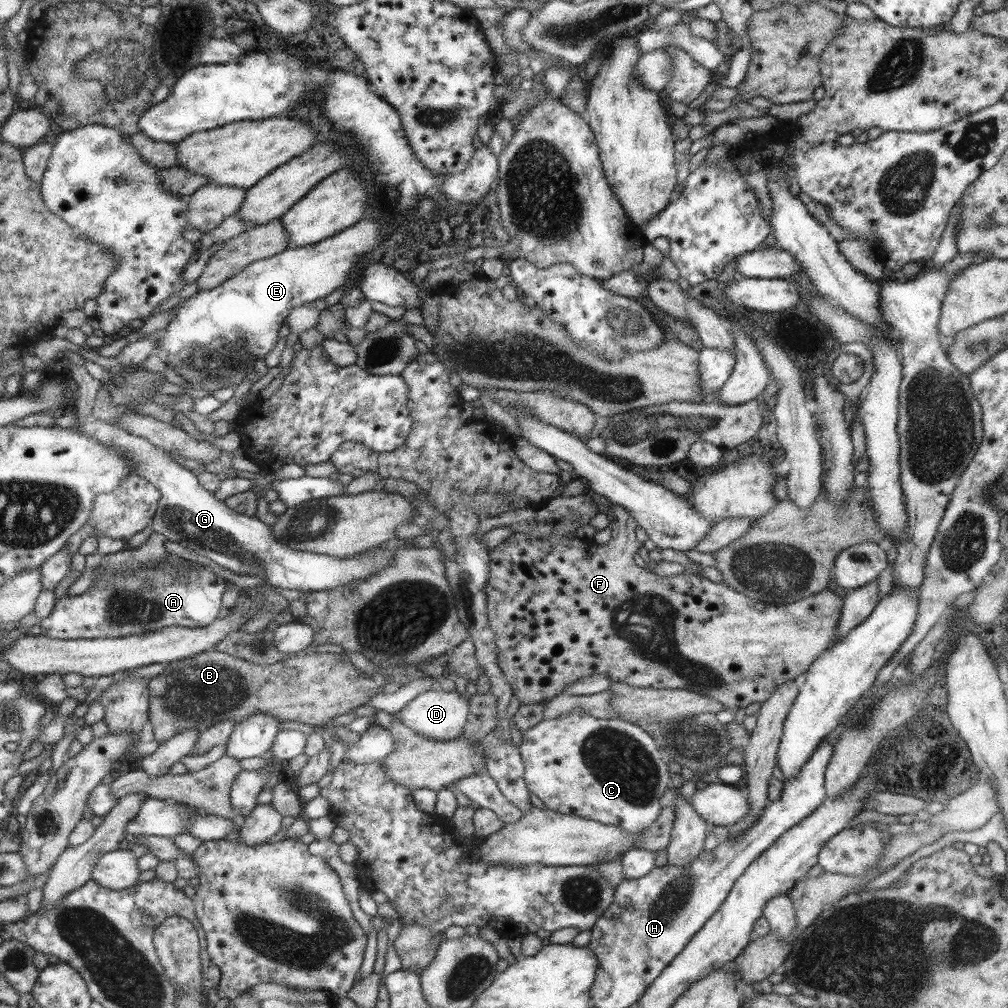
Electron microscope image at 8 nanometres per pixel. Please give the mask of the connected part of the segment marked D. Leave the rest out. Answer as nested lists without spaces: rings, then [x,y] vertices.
[[[434,687],[411,699],[405,707],[399,712],[399,720],[409,730],[416,731],[417,734],[425,736],[425,738],[433,738],[433,740],[453,740],[463,732],[465,716],[468,716],[467,710],[468,696],[457,694],[456,690],[451,692],[442,691],[440,688]]]

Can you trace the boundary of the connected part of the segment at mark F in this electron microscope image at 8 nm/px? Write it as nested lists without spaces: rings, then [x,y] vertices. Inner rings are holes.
[[[611,503],[610,506],[607,506],[608,510],[605,513],[608,526],[611,529],[610,539],[606,544],[598,545],[594,544],[592,540],[587,542],[587,554],[585,554],[585,542],[583,540],[579,540],[579,538],[575,538],[575,536],[571,536],[571,533],[567,533],[565,535],[557,535],[555,533],[549,533],[549,535],[543,535],[543,537],[529,537],[527,533],[511,533],[504,541],[500,544],[497,544],[491,551],[488,552],[488,584],[485,585],[485,594],[487,595],[487,604],[488,604],[488,626],[491,628],[491,631],[496,636],[496,647],[497,647],[497,664],[503,674],[503,676],[508,681],[508,685],[511,687],[512,692],[517,698],[518,702],[521,705],[527,704],[536,704],[541,703],[551,697],[558,695],[563,692],[565,686],[570,685],[571,683],[579,680],[583,677],[591,676],[591,674],[601,674],[601,676],[607,676],[611,683],[625,683],[629,686],[637,687],[637,688],[653,688],[655,690],[661,689],[675,689],[681,688],[681,690],[693,690],[697,692],[697,694],[701,694],[701,696],[707,696],[707,698],[711,698],[711,700],[715,700],[715,702],[719,702],[721,706],[723,706],[723,710],[730,710],[731,712],[736,713],[737,710],[741,710],[741,708],[746,708],[749,704],[753,704],[753,702],[765,702],[773,692],[775,692],[776,687],[783,684],[783,682],[787,682],[787,680],[796,680],[801,673],[807,672],[809,666],[812,665],[812,662],[816,660],[817,657],[820,656],[822,652],[824,652],[829,645],[829,641],[835,637],[835,631],[837,631],[836,626],[838,625],[838,620],[841,617],[841,609],[842,609],[842,599],[837,597],[831,588],[826,588],[821,592],[817,592],[817,594],[813,594],[805,599],[798,600],[797,602],[792,602],[790,604],[767,604],[762,602],[757,602],[749,598],[747,595],[741,594],[740,591],[733,590],[732,587],[728,587],[724,583],[715,583],[705,577],[697,577],[697,575],[693,575],[693,573],[681,573],[680,575],[671,575],[665,578],[655,574],[646,572],[644,569],[635,566],[633,564],[633,554],[635,554],[635,550],[639,547],[639,542],[635,538],[635,526],[637,526],[636,520],[631,518],[631,514],[627,510],[623,510],[621,506],[617,506],[617,504]]]

